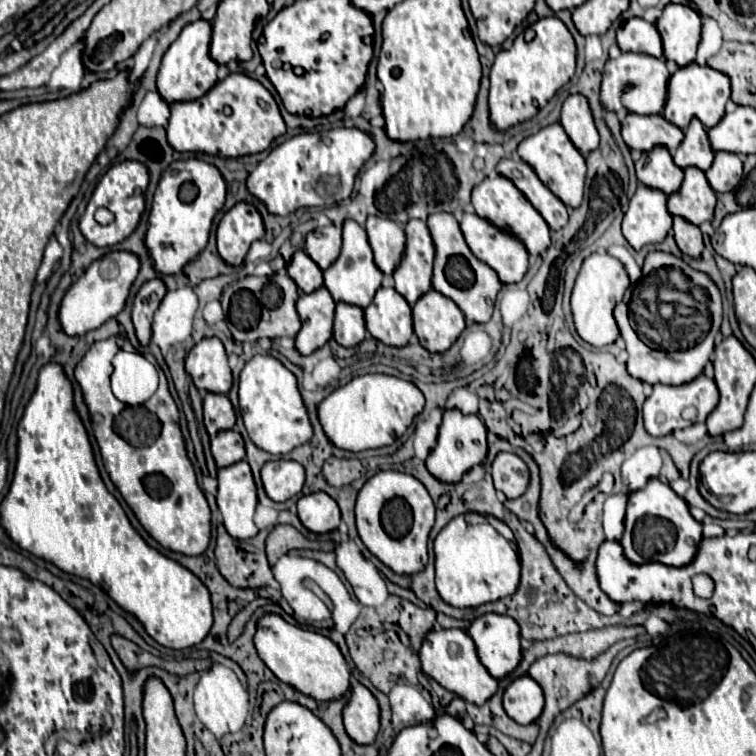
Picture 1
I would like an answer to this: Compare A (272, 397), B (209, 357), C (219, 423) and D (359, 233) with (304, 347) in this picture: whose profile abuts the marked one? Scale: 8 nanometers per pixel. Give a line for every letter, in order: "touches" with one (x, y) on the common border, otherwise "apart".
A: apart
B: apart
C: apart
D: touches (329, 293)

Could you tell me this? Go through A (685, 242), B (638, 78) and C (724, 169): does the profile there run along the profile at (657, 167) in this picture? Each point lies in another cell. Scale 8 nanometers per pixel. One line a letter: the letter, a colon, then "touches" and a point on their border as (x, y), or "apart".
A: apart
B: apart
C: apart

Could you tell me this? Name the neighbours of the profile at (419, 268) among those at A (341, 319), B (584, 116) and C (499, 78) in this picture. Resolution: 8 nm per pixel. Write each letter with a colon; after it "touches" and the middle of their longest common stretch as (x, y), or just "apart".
A: apart
B: apart
C: apart

